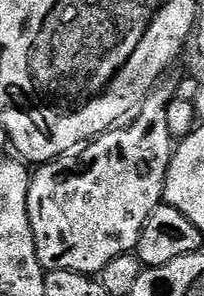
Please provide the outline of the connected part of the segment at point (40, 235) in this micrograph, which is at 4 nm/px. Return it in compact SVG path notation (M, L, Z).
M148 95L128 112L128 121L90 139L76 153L42 163L32 172L27 213L35 253L46 272L74 271L96 276L115 257L130 254L136 248L147 217L162 206L165 173L173 156L174 144L167 129L166 96Z

